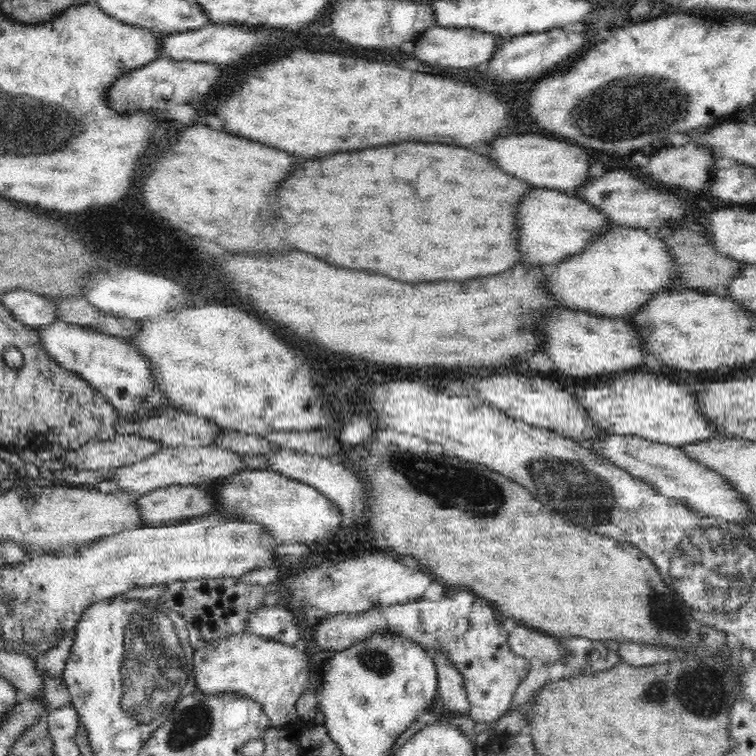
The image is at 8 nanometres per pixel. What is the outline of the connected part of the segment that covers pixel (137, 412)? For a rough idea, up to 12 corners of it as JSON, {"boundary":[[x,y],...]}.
{"boundary":[[57,320],[34,326],[60,369],[121,416],[167,406],[123,337]]}

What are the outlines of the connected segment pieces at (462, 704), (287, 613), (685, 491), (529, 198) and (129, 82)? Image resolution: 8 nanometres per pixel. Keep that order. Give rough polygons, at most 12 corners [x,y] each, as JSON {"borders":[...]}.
{"borders":[[[437,646],[432,658],[444,712],[468,714],[464,679]],[[282,604],[262,606],[244,632],[293,645],[303,638],[297,615]],[[615,434],[588,451],[700,517],[755,522],[740,493],[678,446]],[[536,188],[518,206],[532,266],[582,252],[612,224],[570,192]],[[160,57],[116,76],[108,106],[121,113],[190,104],[222,70]]]}

